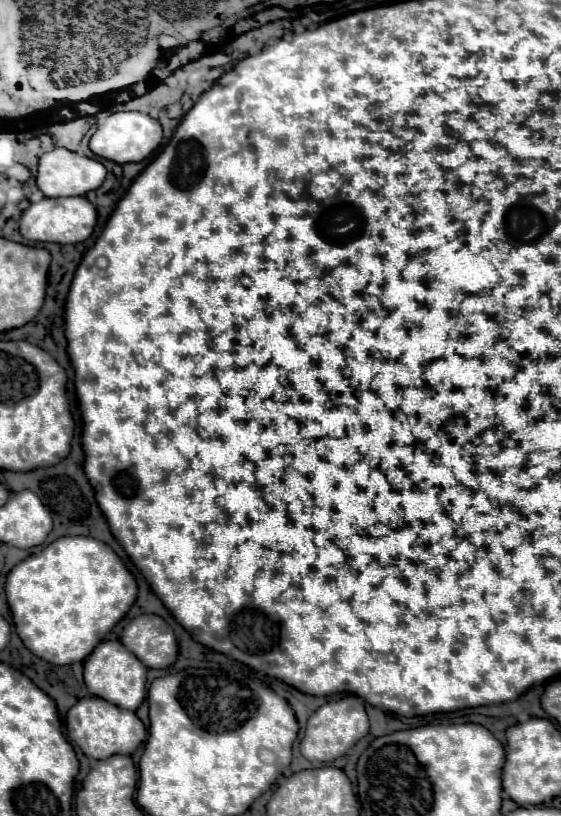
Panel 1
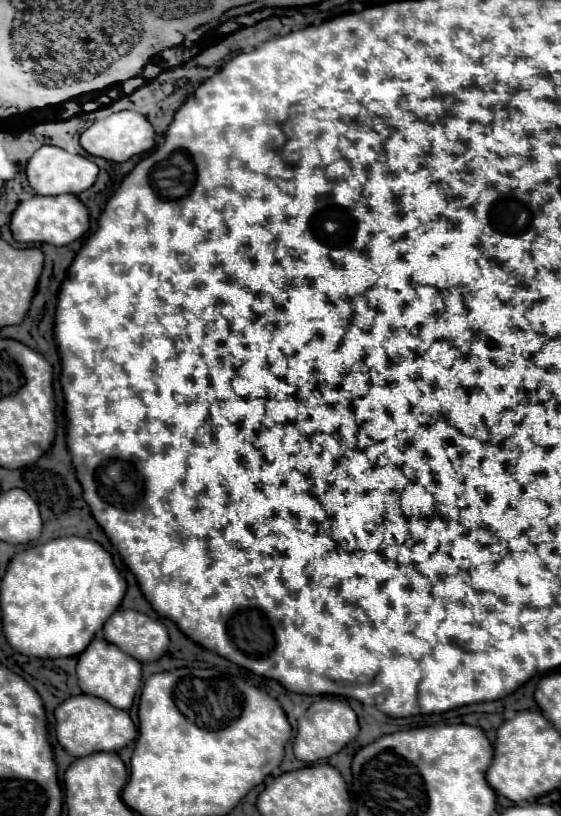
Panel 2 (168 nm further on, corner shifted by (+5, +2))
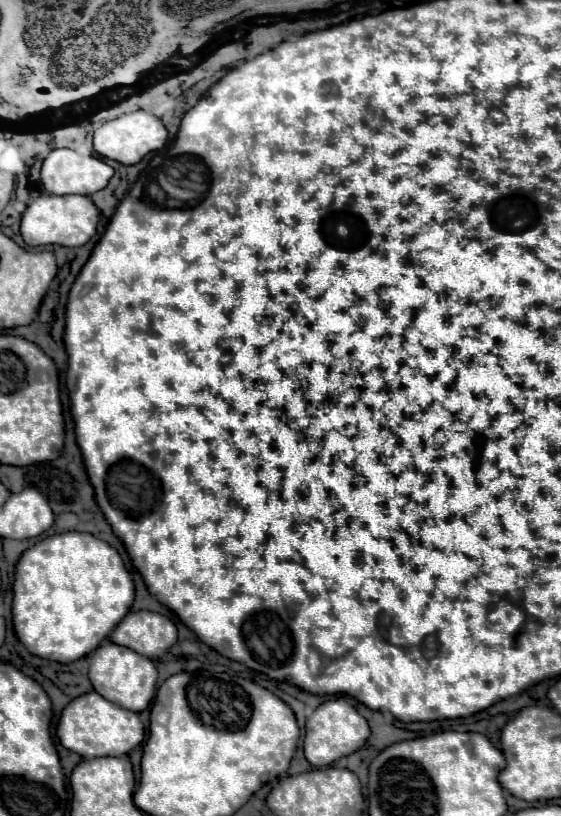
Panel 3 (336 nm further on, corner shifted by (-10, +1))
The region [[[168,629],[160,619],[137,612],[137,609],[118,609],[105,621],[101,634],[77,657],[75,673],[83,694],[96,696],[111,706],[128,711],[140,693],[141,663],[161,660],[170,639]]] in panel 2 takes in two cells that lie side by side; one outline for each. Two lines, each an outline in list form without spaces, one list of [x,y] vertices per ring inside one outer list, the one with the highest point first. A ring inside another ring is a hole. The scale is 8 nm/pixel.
[[[118,609],[105,621],[103,639],[117,645],[122,652],[141,663],[161,660],[170,639],[168,629],[160,619],[137,612],[137,609]]]
[[[103,637],[92,640],[77,659],[75,673],[83,694],[101,698],[120,710],[128,711],[132,707],[136,695],[142,689],[141,662],[122,652],[117,645],[109,643]]]

